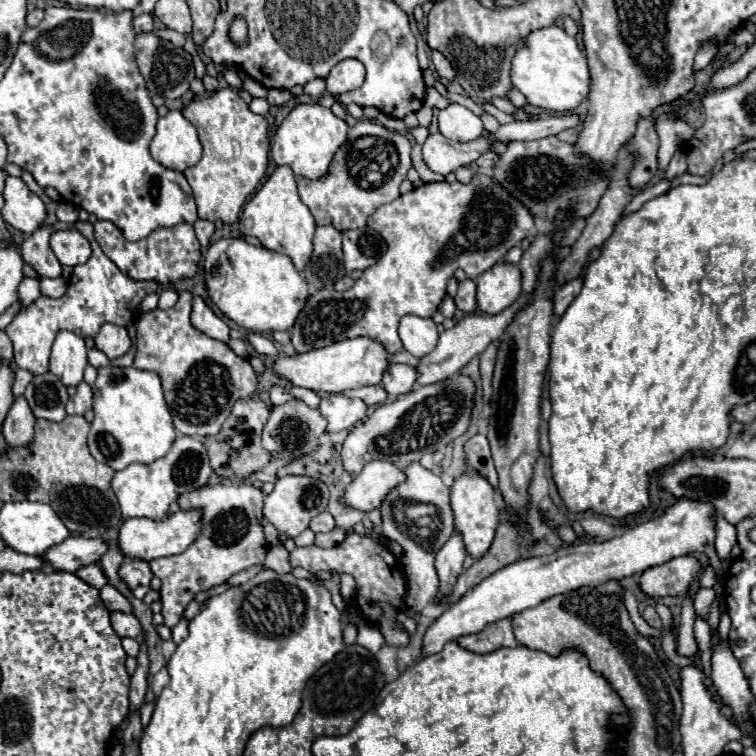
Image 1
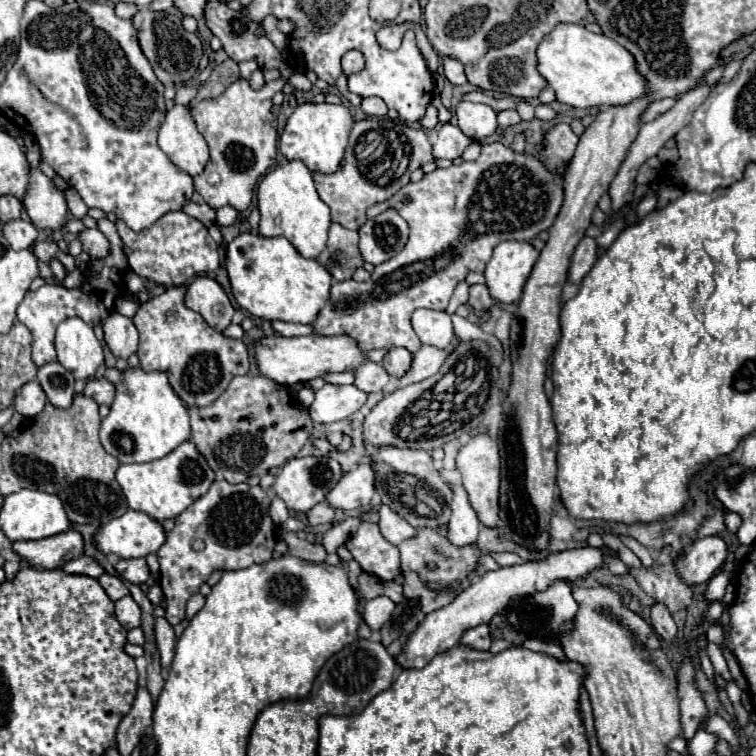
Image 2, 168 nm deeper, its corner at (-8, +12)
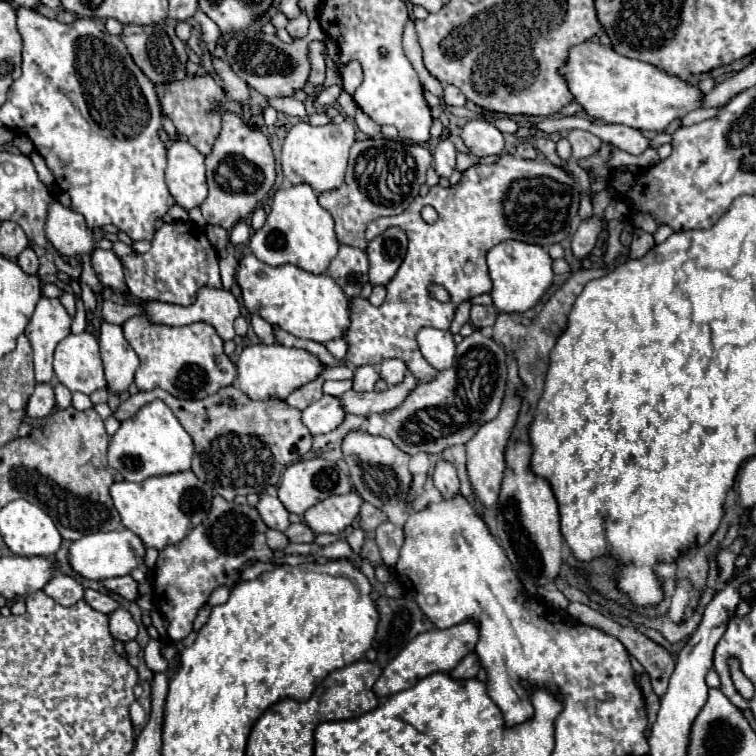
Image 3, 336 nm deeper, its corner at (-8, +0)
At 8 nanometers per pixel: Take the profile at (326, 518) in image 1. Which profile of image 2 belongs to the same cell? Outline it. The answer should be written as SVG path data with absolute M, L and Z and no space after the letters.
M316 504L314 508L310 508L310 512L306 512L308 524L310 526L320 526L320 524L330 524L334 520L334 508L330 508L328 504Z

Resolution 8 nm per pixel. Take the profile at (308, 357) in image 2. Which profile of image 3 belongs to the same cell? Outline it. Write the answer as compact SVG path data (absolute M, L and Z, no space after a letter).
M254 344L242 350L236 368L238 368L236 386L242 392L246 392L252 400L270 400L270 398L286 400L290 392L316 380L326 366L314 354L302 348L288 348L282 344L272 344L272 346Z

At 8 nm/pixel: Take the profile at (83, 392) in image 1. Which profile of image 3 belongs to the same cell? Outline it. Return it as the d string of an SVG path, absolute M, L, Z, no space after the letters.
M226 386L214 396L208 396L206 400L178 400L170 396L168 392L154 388L150 392L138 392L130 396L128 400L122 400L118 410L112 414L116 420L128 420L142 408L142 404L148 404L150 400L164 400L164 404L178 416L182 428L192 436L194 440L194 460L192 460L192 472L204 482L210 484L210 488L220 494L226 500L234 500L236 496L248 496L250 492L264 492L266 486L278 484L282 470L288 464L296 464L302 460L302 456L312 448L312 434L304 426L300 410L288 406L284 400L250 400L240 388L236 386Z

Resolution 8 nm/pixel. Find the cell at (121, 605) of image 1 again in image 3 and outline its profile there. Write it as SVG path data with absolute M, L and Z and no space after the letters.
M86 590L84 592L84 600L92 606L92 608L96 608L96 610L100 610L100 612L104 612L104 614L112 614L120 604L116 602L116 600L112 600L108 594L102 594L102 592L98 592L98 590Z

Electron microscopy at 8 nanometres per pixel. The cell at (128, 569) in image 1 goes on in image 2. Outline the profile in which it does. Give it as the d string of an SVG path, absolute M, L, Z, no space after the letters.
M134 558L134 560L118 560L118 564L114 566L116 572L120 574L120 578L132 582L132 584L142 584L148 580L150 570L144 558Z

